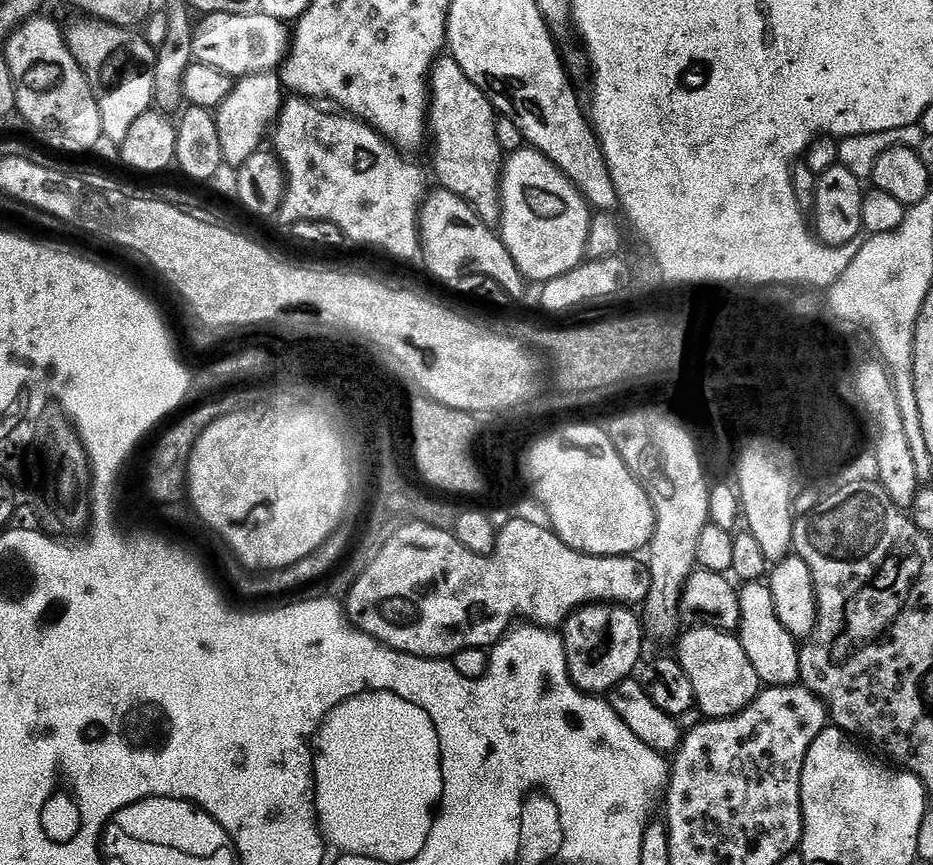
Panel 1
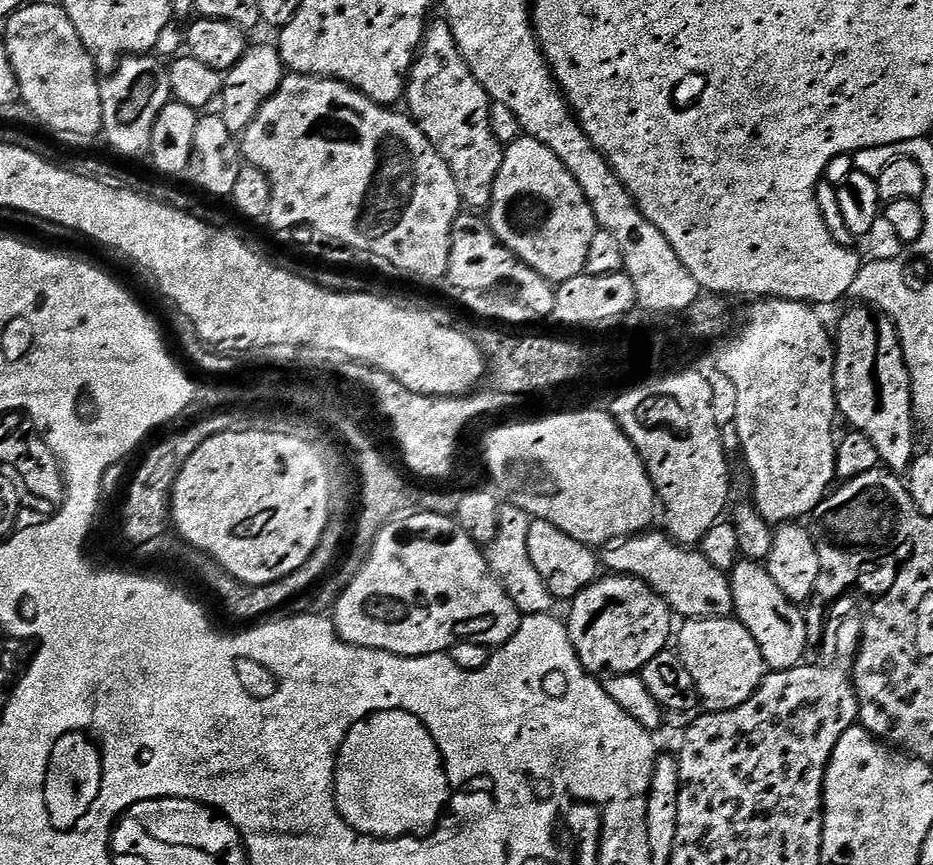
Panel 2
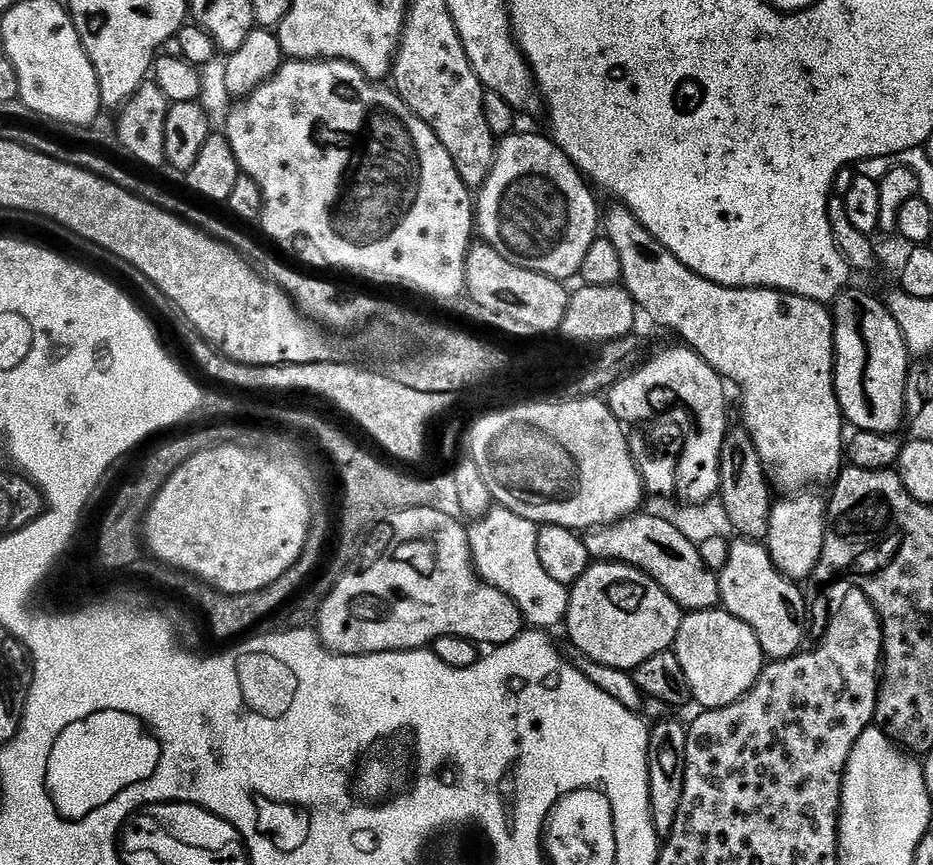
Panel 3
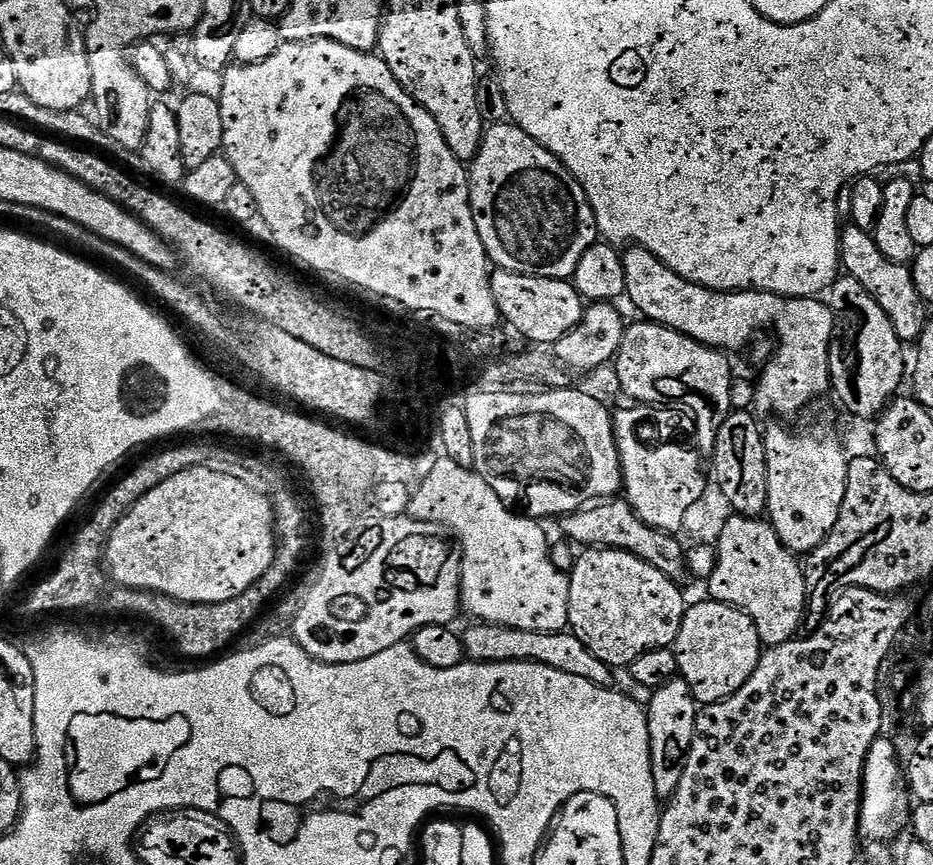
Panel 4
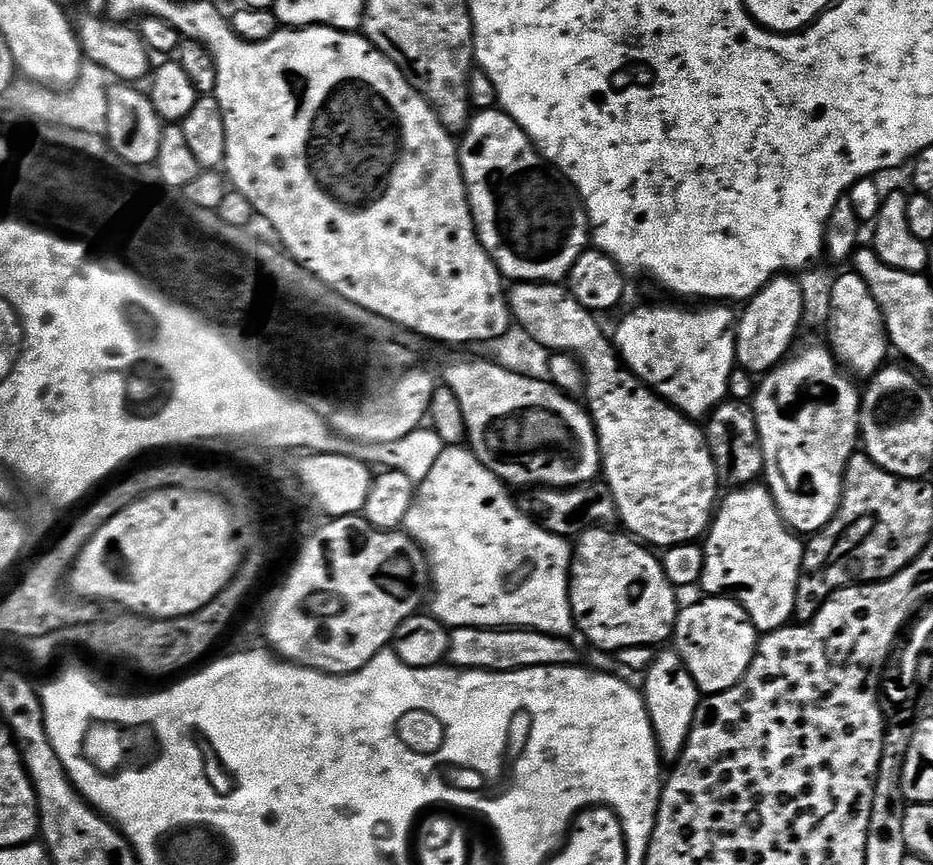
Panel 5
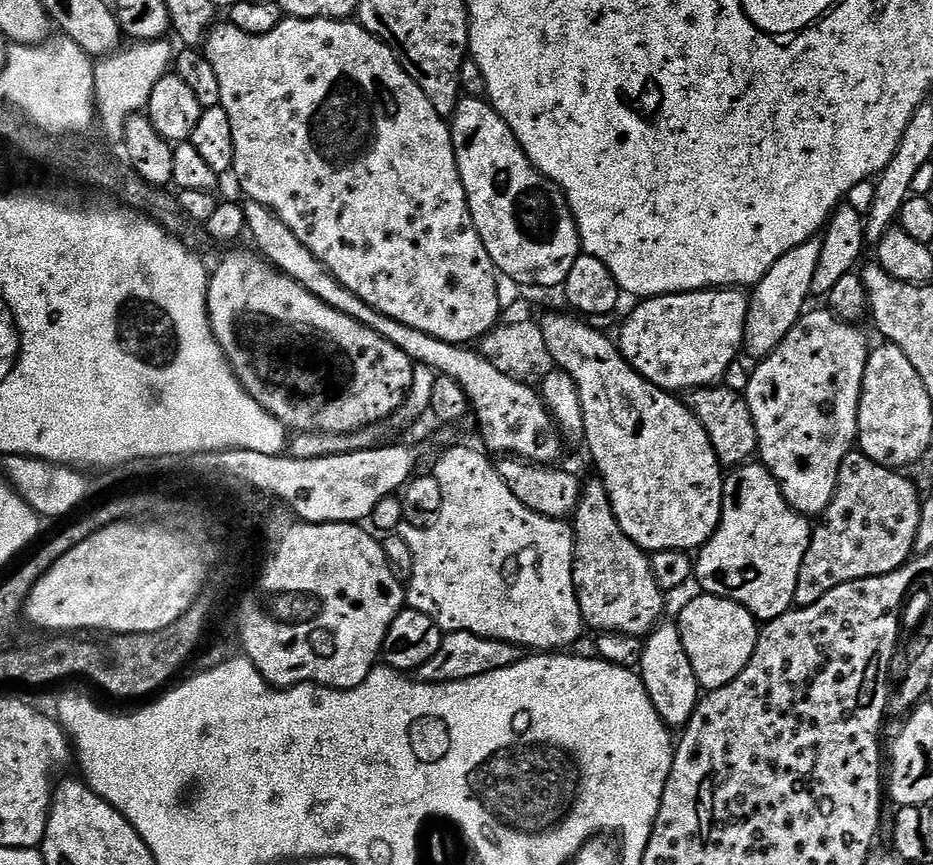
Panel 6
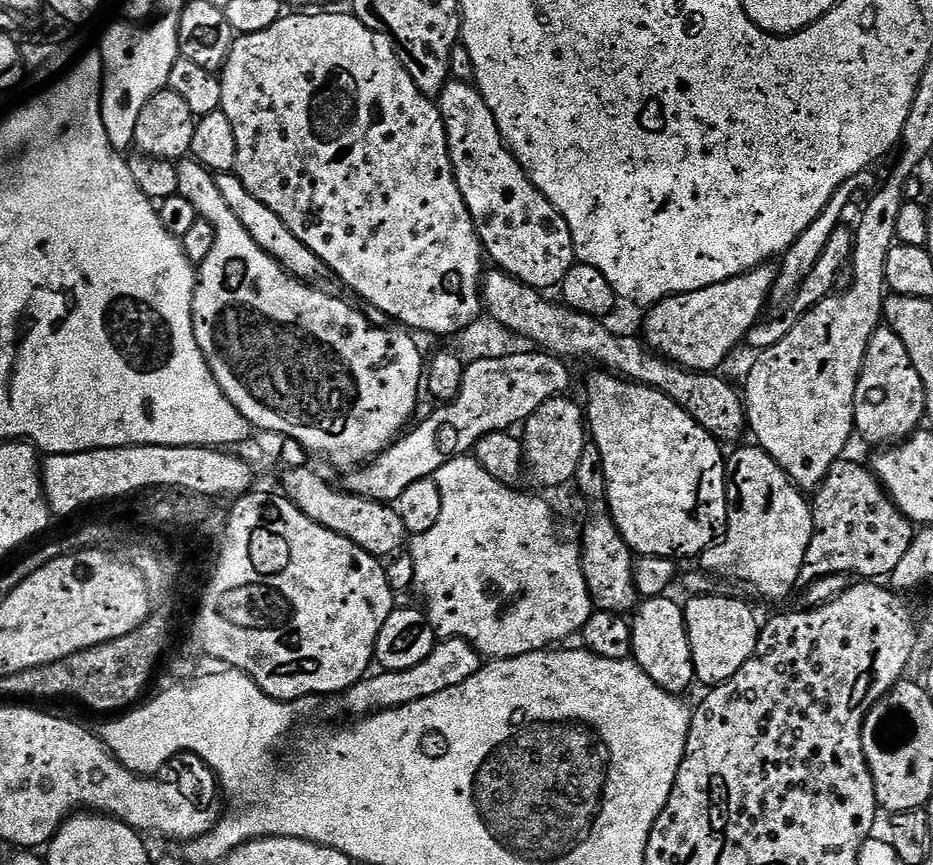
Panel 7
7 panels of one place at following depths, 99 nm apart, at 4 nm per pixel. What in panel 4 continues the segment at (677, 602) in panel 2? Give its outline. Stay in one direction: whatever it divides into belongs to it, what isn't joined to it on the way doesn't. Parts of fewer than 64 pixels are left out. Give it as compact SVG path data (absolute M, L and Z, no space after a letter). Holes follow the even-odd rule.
M609 498L593 502L578 512L569 512L559 521L559 524L564 531L563 539L573 545L584 544L580 546L585 549L617 548L650 562L654 570L662 570L662 574L666 574L674 581L684 582L684 579L689 579L685 545L680 545L673 533L663 532L662 529L651 528L644 524L642 518L636 516L631 505L624 498Z

